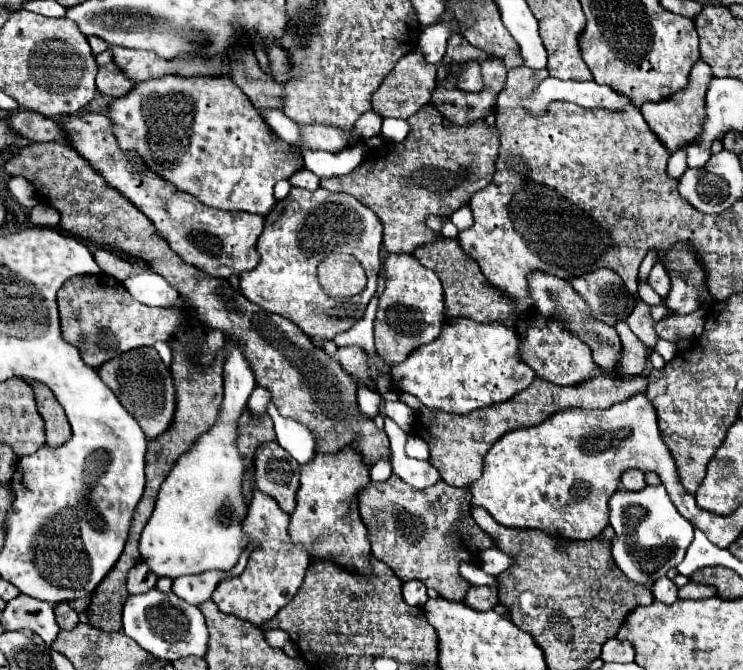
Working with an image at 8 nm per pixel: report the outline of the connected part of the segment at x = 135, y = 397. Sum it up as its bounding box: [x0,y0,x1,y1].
[98,348,176,440]

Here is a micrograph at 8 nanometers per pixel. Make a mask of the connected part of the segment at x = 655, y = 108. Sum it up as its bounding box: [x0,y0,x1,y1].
[640,62,712,150]

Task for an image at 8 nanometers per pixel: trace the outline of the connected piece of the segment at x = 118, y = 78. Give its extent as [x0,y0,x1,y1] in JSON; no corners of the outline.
[96,62,134,98]

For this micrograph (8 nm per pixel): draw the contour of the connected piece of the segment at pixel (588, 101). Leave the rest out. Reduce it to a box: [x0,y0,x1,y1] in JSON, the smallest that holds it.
[524,78,632,114]

